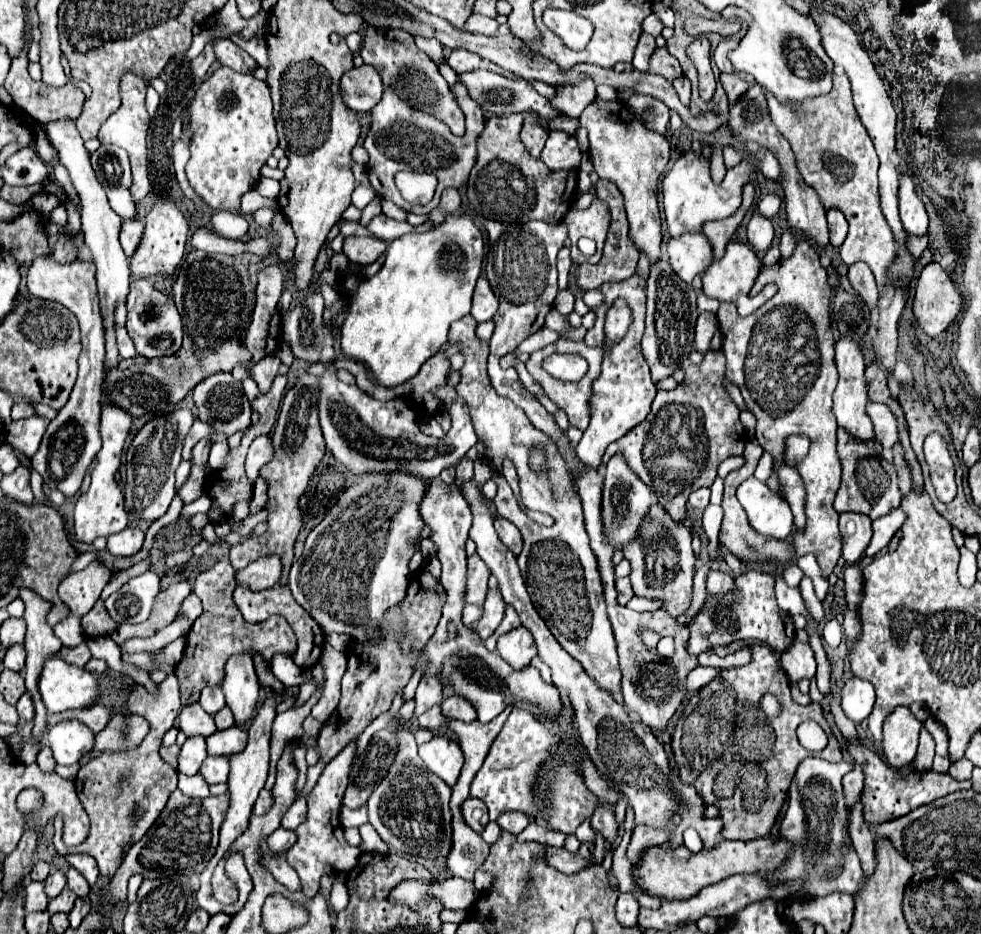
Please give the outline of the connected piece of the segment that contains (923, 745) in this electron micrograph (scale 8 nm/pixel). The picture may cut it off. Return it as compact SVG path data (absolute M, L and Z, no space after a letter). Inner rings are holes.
M923 728L923 730L921 730L919 750L917 750L917 756L915 756L915 760L913 760L915 770L921 770L921 772L931 770L933 756L935 756L935 740L933 740L933 736Z

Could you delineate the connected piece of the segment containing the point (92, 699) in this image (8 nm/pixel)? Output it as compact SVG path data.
M59 656L45 662L39 678L39 690L51 714L73 708L91 708L99 700L97 678L89 670L67 664Z

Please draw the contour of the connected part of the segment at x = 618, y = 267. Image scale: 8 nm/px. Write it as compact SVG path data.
M599 180L597 182L597 196L603 198L607 204L609 204L609 210L611 210L611 228L609 228L609 234L607 234L607 242L605 242L605 252L603 252L603 258L599 264L581 264L577 268L577 284L579 288L585 288L585 290L591 290L591 288L599 288L601 284L605 282L623 282L627 278L631 278L635 274L635 268L637 268L637 260L639 260L639 252L637 248L633 246L633 242L629 240L629 224L627 224L627 216L625 216L625 206L623 206L623 194L619 192L619 188L611 182L611 180Z

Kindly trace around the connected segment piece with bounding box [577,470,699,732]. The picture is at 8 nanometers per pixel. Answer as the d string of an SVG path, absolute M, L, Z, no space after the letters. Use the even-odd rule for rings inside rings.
M583 470L581 474L577 474L577 478L579 478L577 490L579 490L579 496L583 500L583 512L585 512L585 528L587 528L587 534L591 538L591 548L593 548L597 560L599 560L599 572L601 572L601 578L603 578L603 584L605 584L607 614L609 614L609 620L611 620L611 626L613 626L613 632L615 632L615 640L617 640L619 664L621 664L621 672L623 672L621 686L623 686L625 706L627 706L631 718L639 720L641 724L645 724L651 730L665 732L671 716L681 706L683 698L687 696L687 674L693 668L699 666L697 656L691 656L687 652L689 628L687 626L679 626L677 618L665 614L665 610L659 610L659 612L653 612L653 614L649 614L649 612L647 614L639 614L639 612L633 612L633 610L617 604L615 574L613 574L613 566L611 566L613 548L605 542L603 528L601 528L601 488L603 488L603 476L597 470ZM641 630L653 630L659 636L673 636L673 640L675 640L675 654L665 658L657 650L647 650L647 646L639 638Z

